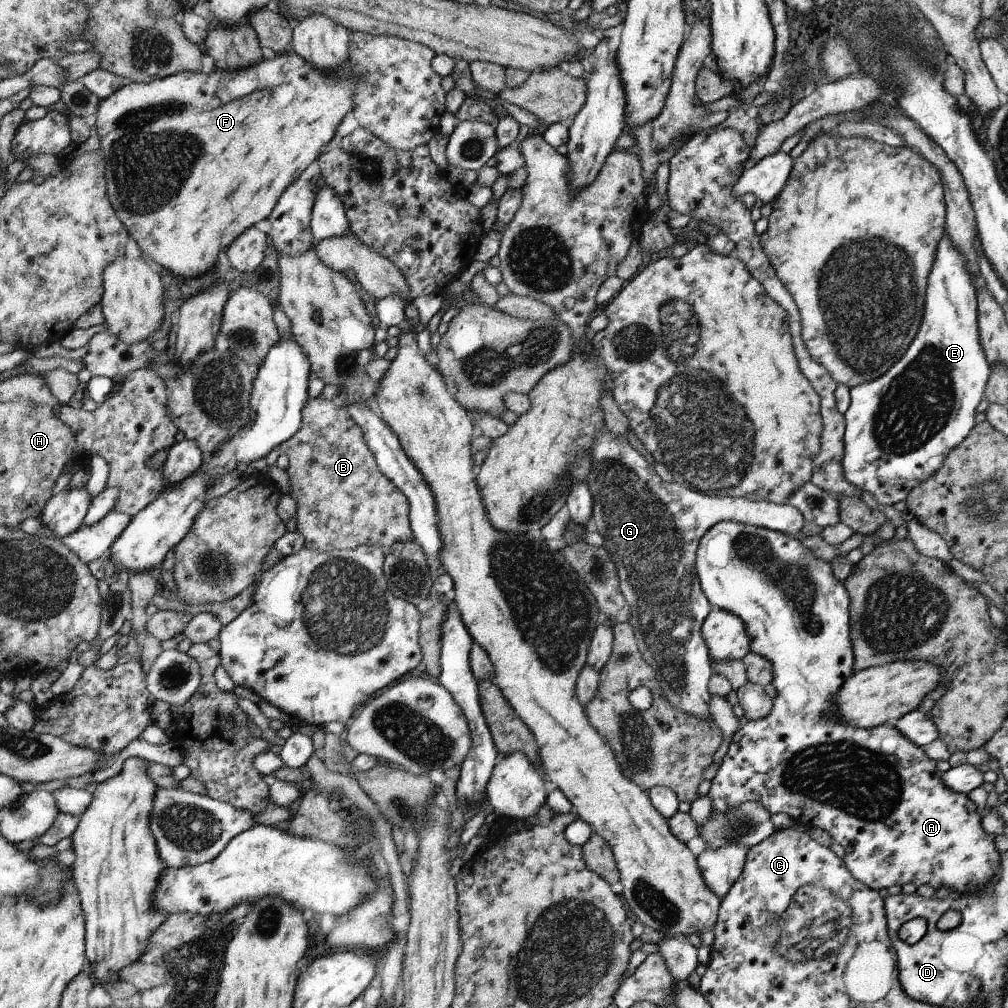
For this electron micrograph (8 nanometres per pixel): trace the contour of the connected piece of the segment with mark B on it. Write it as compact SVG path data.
M310 399L304 408L302 428L280 445L289 458L290 496L296 501L296 531L305 538L304 547L328 551L332 548L353 549L360 545L380 546L388 551L396 542L414 539L406 495L378 468L374 455L364 440L362 428L350 412L336 400Z

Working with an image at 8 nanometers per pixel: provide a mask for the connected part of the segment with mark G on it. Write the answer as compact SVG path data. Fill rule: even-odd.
M606 427L605 431L594 440L594 446L590 448L590 454L592 454L592 470L589 474L589 480L586 482L590 486L593 500L593 513L590 525L593 530L603 537L604 541L602 546L606 552L609 552L612 560L614 560L614 564L616 564L620 590L622 590L622 596L624 596L624 600L628 602L628 606L630 606L633 615L633 618L629 620L629 623L635 631L638 650L640 650L640 654L642 654L644 660L648 662L648 666L652 666L655 670L656 682L658 682L660 688L662 688L664 696L668 698L668 704L670 704L670 706L676 706L678 710L682 710L682 712L686 712L686 714L692 714L696 720L698 720L698 718L704 720L704 722L706 722L706 720L713 720L712 716L710 716L710 698L712 698L712 695L708 690L708 683L710 682L710 677L713 675L714 670L712 668L710 655L708 654L708 648L706 648L706 642L704 642L704 638L702 638L702 624L706 620L708 614L710 614L712 606L701 588L698 572L696 570L696 553L699 541L702 540L702 536L710 530L711 526L721 522L742 523L756 526L756 528L767 528L768 530L798 537L799 534L802 534L802 527L805 524L804 517L800 514L800 511L796 510L790 503L774 504L773 502L765 500L752 502L749 498L710 496L709 494L702 494L702 492L690 488L686 483L676 479L672 482L664 482L656 471L654 471L654 468L648 464L648 460L630 444L626 436L620 436L620 438L618 438L618 436L614 436L612 432L606 430Z

